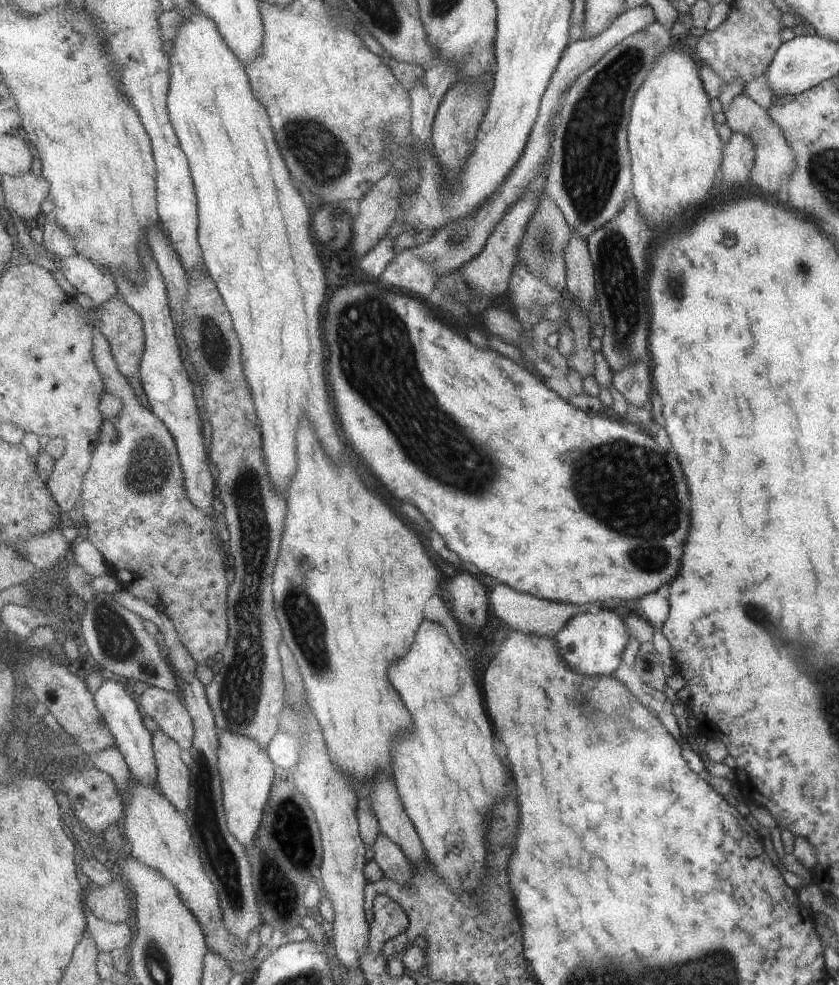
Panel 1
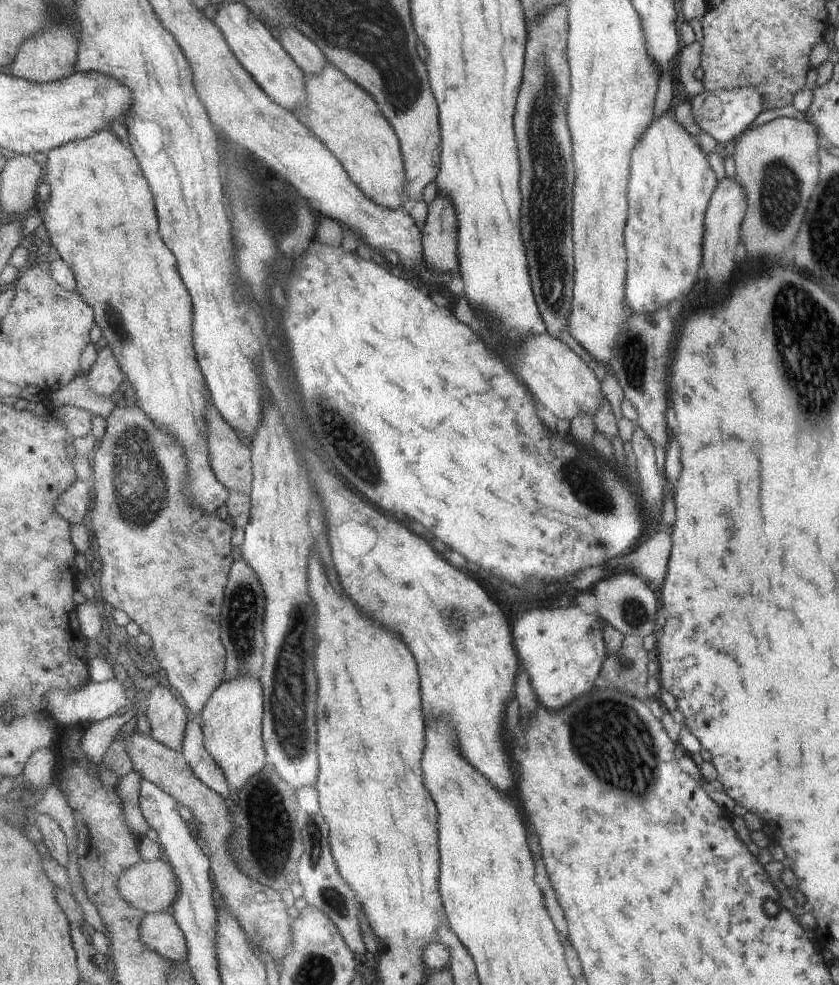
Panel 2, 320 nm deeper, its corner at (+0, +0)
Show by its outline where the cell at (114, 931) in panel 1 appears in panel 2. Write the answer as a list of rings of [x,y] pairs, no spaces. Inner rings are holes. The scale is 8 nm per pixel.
[[[171,911],[147,913],[141,925],[142,941],[173,964],[185,964],[188,942]]]

